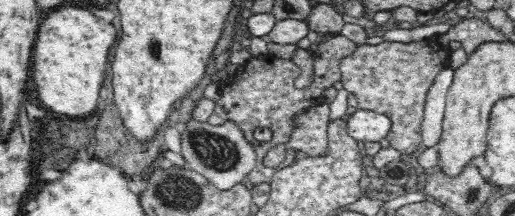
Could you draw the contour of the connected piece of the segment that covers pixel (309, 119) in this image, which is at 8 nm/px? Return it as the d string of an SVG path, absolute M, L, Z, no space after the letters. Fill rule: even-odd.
M318 104L295 114L289 147L305 151L309 156L321 155L328 140L329 104Z

